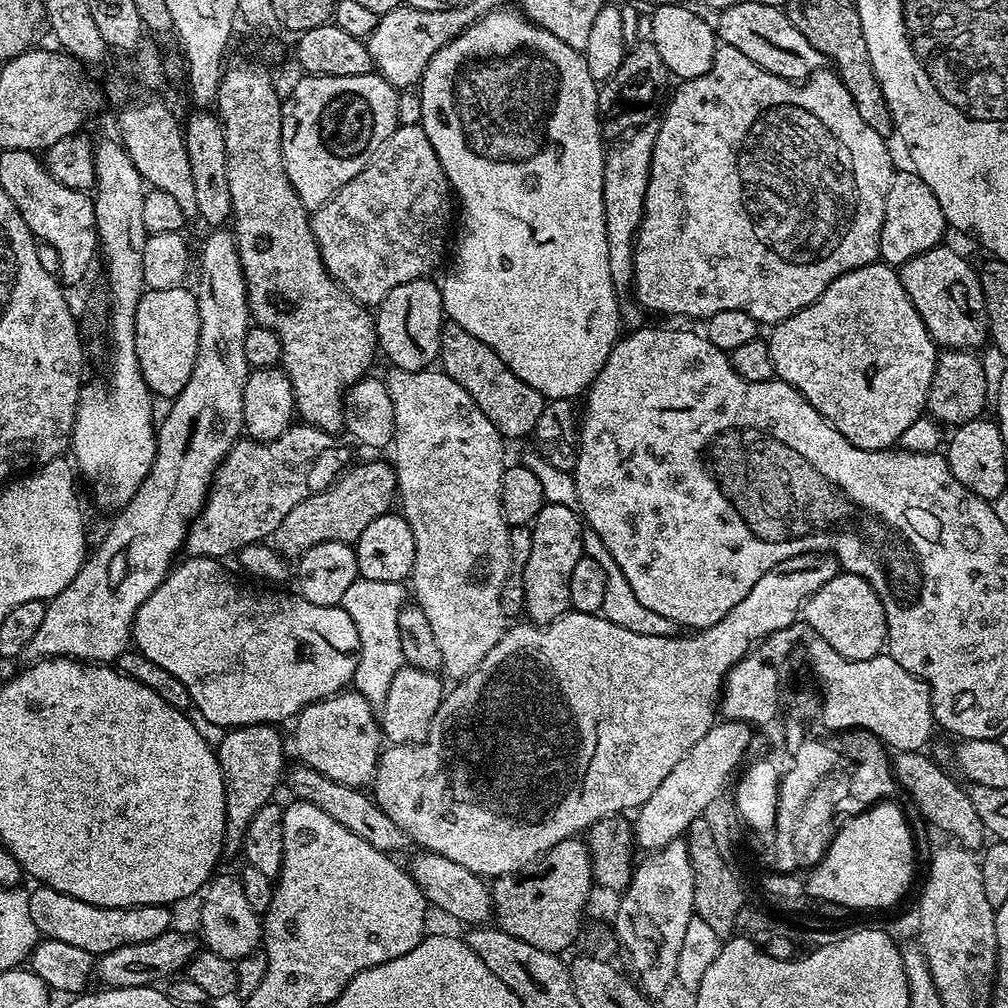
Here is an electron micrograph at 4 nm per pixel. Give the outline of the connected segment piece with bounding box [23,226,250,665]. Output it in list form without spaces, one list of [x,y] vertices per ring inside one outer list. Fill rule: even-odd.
[[[224,226],[217,227],[209,232],[212,233],[205,238],[204,245],[200,248],[200,281],[194,285],[198,318],[200,319],[200,333],[198,334],[198,354],[194,358],[194,370],[190,370],[190,382],[186,382],[182,394],[175,396],[169,403],[172,405],[169,406],[168,413],[164,416],[164,421],[162,419],[159,421],[156,429],[156,453],[154,454],[154,462],[150,466],[147,478],[142,482],[142,486],[138,486],[134,498],[130,498],[130,502],[115,513],[116,521],[109,526],[108,533],[100,540],[100,545],[93,552],[91,549],[87,553],[84,564],[78,570],[78,574],[74,574],[70,586],[66,586],[66,590],[59,592],[53,600],[47,601],[48,609],[46,610],[46,615],[42,618],[42,626],[34,633],[34,639],[31,640],[30,646],[26,646],[24,651],[23,659],[25,661],[35,662],[49,658],[67,658],[69,660],[82,660],[94,664],[107,665],[109,662],[119,661],[120,655],[129,651],[132,644],[132,623],[138,614],[138,606],[142,606],[142,602],[146,602],[146,598],[150,598],[150,594],[154,594],[154,590],[158,590],[158,586],[162,586],[162,582],[168,577],[168,573],[172,571],[174,561],[181,555],[179,552],[182,552],[184,548],[184,540],[188,536],[188,529],[192,521],[196,519],[199,512],[204,509],[204,503],[208,501],[208,490],[212,486],[212,475],[216,472],[218,465],[224,461],[226,454],[233,448],[236,441],[241,439],[244,426],[242,390],[250,371],[246,362],[246,354],[242,351],[242,342],[246,342],[246,334],[250,327],[248,291],[244,281],[244,268],[240,265],[240,259],[238,258],[235,235]]]

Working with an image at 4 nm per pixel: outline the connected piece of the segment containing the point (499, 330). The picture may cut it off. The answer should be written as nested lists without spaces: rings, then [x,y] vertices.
[[[497,10],[488,12],[486,15],[480,17],[475,24],[464,29],[459,36],[455,36],[448,44],[442,45],[434,54],[434,58],[430,58],[430,62],[425,66],[424,72],[420,76],[418,91],[420,93],[420,101],[422,102],[422,112],[420,114],[419,126],[426,134],[430,146],[434,146],[434,154],[438,154],[438,162],[446,174],[449,189],[451,189],[455,199],[458,201],[458,212],[460,208],[460,237],[456,240],[456,253],[453,256],[451,253],[450,256],[452,269],[445,274],[444,280],[442,279],[440,293],[442,294],[442,302],[444,303],[445,317],[452,320],[458,326],[462,326],[462,330],[474,334],[474,338],[478,338],[478,342],[486,342],[486,346],[490,346],[490,350],[494,350],[494,354],[498,354],[498,358],[502,358],[502,362],[506,362],[506,366],[510,366],[510,370],[514,370],[514,374],[518,378],[522,378],[522,382],[526,382],[526,386],[538,390],[548,400],[572,400],[576,398],[579,392],[580,395],[587,393],[588,387],[592,385],[592,379],[596,377],[598,370],[602,370],[602,366],[606,362],[610,350],[615,346],[622,332],[622,304],[621,301],[616,301],[618,289],[614,287],[610,278],[610,250],[606,242],[606,214],[604,213],[604,157],[606,155],[606,140],[602,135],[600,107],[598,106],[600,89],[597,80],[591,76],[590,70],[587,69],[587,62],[581,49],[566,46],[566,42],[562,42],[562,38],[554,38],[554,34],[550,34],[550,30],[539,28],[537,24],[533,24],[527,16],[521,14],[519,11],[508,11]]]

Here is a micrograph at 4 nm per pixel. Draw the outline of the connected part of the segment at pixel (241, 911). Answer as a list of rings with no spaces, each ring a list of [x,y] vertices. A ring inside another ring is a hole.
[[[213,875],[203,889],[200,900],[200,932],[205,949],[218,958],[226,958],[233,962],[246,958],[246,954],[257,951],[262,944],[262,916],[255,912],[242,890],[239,875]],[[204,935],[204,940],[203,936]]]

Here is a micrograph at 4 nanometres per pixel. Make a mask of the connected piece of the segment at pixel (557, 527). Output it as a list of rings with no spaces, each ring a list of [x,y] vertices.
[[[545,502],[542,510],[538,510],[538,514],[532,519],[530,527],[530,558],[526,558],[522,573],[523,615],[539,626],[554,622],[572,608],[570,574],[574,574],[574,566],[578,566],[580,557],[584,555],[582,532],[586,525],[576,508],[554,506]]]

